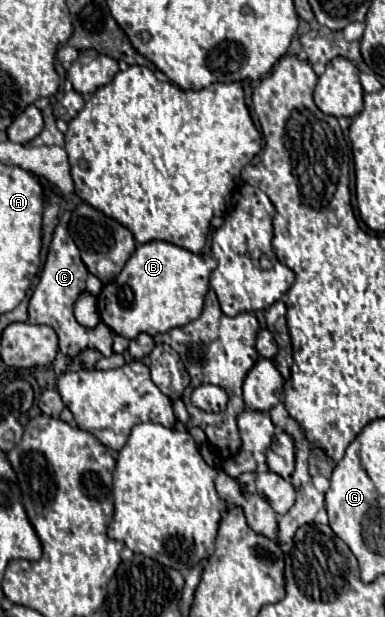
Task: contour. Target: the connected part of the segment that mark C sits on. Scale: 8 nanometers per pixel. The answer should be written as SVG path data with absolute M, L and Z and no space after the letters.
M59 225L55 229L49 253L47 253L47 261L43 265L41 271L41 279L39 285L35 287L31 301L29 301L29 323L43 323L43 325L51 325L59 337L59 351L67 357L75 357L79 355L79 351L83 351L85 347L93 347L99 349L105 357L109 357L111 345L113 345L113 331L105 325L99 323L95 329L87 329L83 325L77 323L75 315L73 315L73 305L79 299L79 295L85 291L85 281L87 281L87 267L79 257L79 249L73 243L73 239L69 237L67 229L63 225Z

